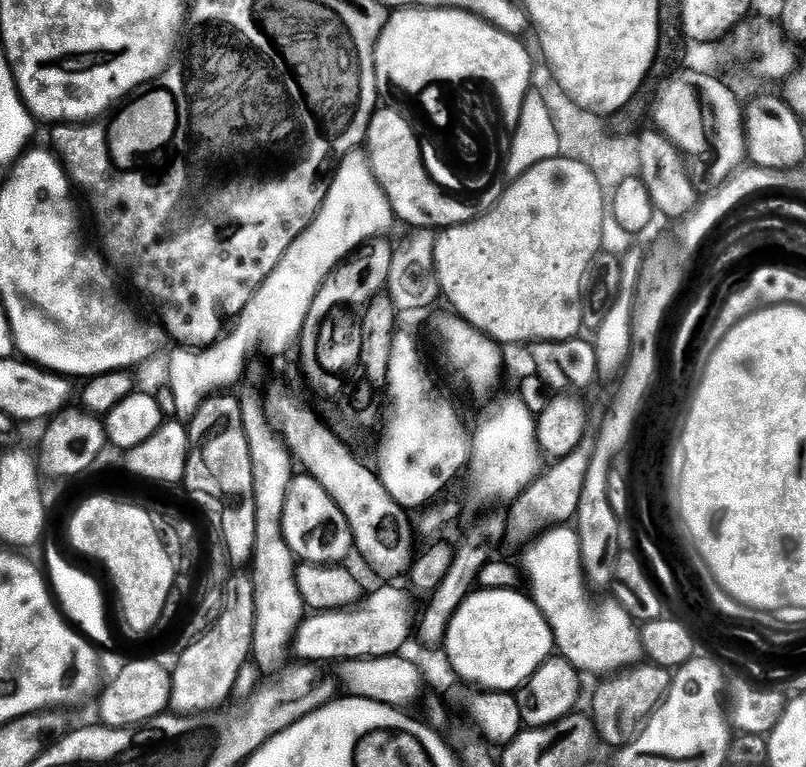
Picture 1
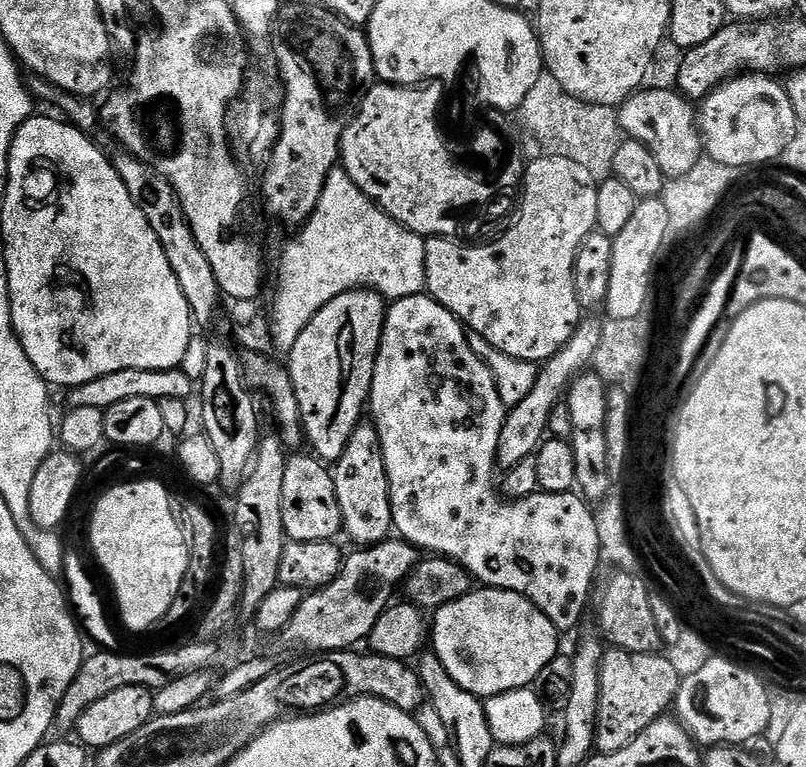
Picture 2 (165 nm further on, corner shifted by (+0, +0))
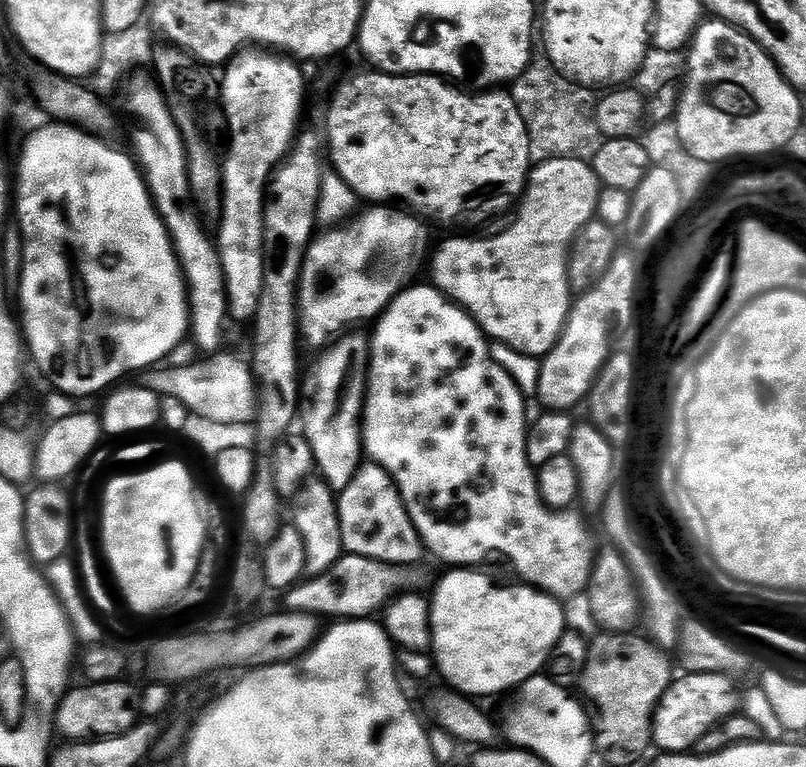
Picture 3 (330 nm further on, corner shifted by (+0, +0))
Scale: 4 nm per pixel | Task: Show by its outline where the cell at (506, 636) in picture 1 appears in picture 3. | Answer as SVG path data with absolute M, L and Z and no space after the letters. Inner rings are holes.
M452 570L430 596L432 609L432 647L434 664L455 691L469 697L496 696L499 692L511 693L530 679L545 671L554 646L564 637L565 605L555 596L531 586L499 588L480 570Z

